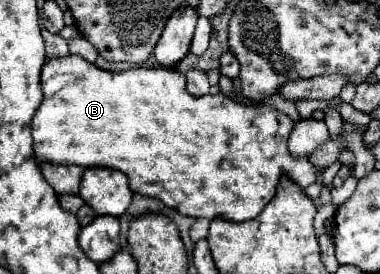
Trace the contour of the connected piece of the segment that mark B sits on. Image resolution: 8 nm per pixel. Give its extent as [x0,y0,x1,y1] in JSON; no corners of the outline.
[31,56,317,222]

